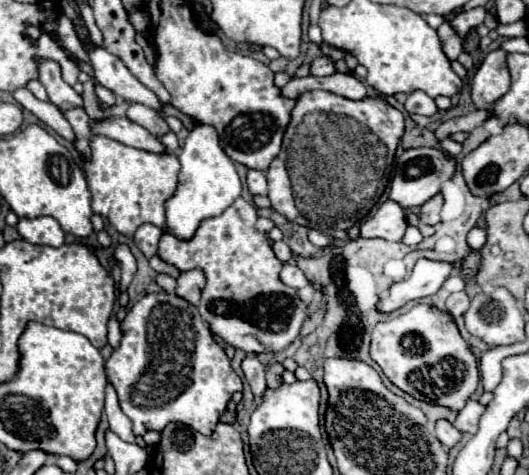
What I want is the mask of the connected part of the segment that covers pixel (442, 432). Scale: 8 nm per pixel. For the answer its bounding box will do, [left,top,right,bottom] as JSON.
[435,421,461,447]

